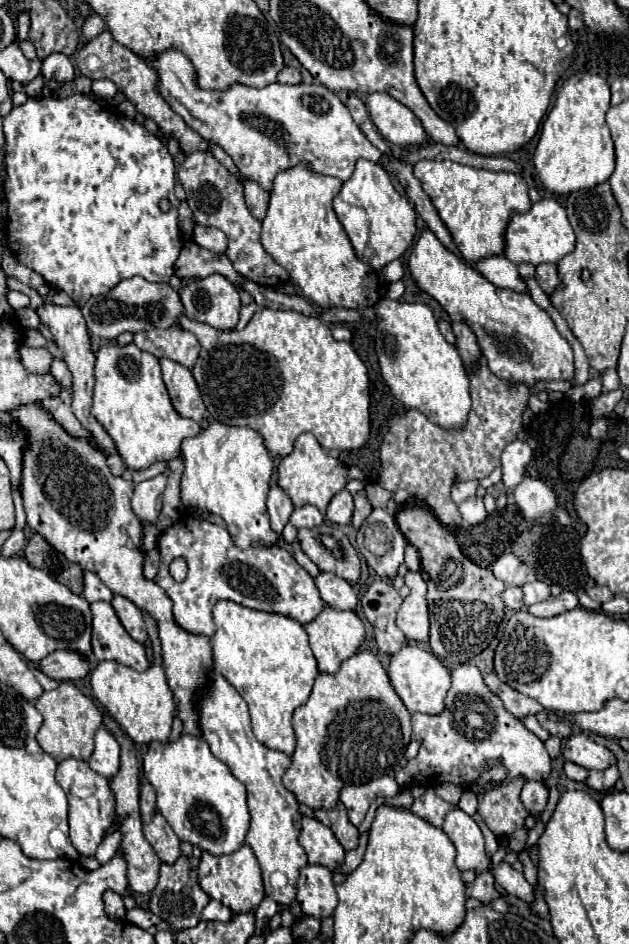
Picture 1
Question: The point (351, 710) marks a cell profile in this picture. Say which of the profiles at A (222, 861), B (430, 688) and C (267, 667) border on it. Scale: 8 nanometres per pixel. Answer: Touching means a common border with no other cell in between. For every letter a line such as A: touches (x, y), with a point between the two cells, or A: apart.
A: apart
B: touches (396, 692)
C: touches (295, 709)

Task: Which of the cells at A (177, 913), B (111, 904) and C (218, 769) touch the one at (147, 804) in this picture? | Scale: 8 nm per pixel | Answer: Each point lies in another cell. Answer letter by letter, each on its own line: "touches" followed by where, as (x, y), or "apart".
A: touches (172, 862)
B: apart
C: touches (159, 809)

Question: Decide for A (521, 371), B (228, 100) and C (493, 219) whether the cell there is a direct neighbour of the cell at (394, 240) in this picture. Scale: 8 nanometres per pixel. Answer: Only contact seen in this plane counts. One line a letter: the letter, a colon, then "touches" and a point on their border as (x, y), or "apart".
A: touches (414, 240)
B: touches (355, 163)
C: apart

